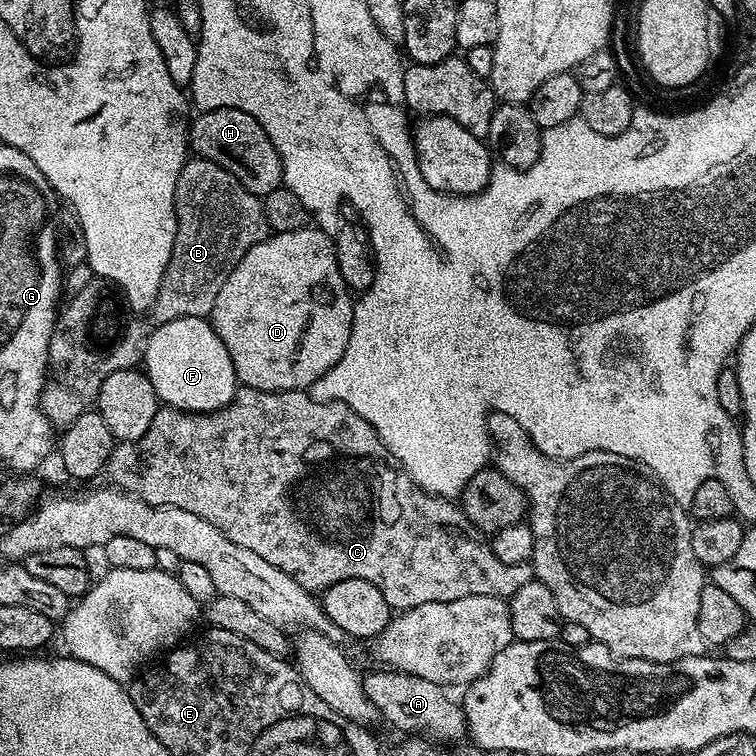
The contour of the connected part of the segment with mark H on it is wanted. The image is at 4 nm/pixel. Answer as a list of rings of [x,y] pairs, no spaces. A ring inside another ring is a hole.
[[[210,108],[201,111],[199,115],[200,117],[197,120],[195,117],[190,124],[190,148],[195,155],[222,166],[222,170],[230,170],[230,174],[234,174],[234,178],[238,178],[238,182],[242,182],[242,186],[246,186],[246,190],[250,190],[250,194],[255,196],[261,198],[269,196],[275,188],[283,185],[284,166],[282,158],[278,154],[274,142],[270,142],[266,130],[262,130],[260,123],[250,114],[246,114],[246,110]]]

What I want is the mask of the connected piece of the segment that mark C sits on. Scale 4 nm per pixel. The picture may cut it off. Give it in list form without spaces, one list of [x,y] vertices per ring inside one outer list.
[[[241,387],[236,396],[224,408],[213,412],[183,412],[181,408],[157,407],[154,422],[150,422],[150,430],[137,440],[126,440],[117,443],[112,449],[106,476],[117,488],[132,492],[151,504],[158,506],[178,506],[178,510],[190,510],[190,514],[198,514],[198,518],[206,518],[210,526],[218,526],[230,542],[238,542],[238,546],[246,546],[246,550],[254,550],[254,554],[266,558],[270,566],[278,566],[298,586],[313,594],[322,594],[330,586],[347,580],[370,582],[382,590],[382,598],[386,598],[389,608],[403,610],[414,606],[426,606],[426,602],[454,602],[454,598],[470,598],[474,594],[507,598],[514,590],[526,586],[526,582],[534,579],[531,563],[508,565],[495,556],[489,537],[479,532],[466,518],[459,503],[443,496],[433,496],[425,488],[419,488],[412,475],[400,467],[398,461],[388,452],[388,447],[362,414],[358,414],[348,404],[340,404],[337,400],[322,402],[316,400],[307,391],[299,392],[263,392],[253,388]]]

